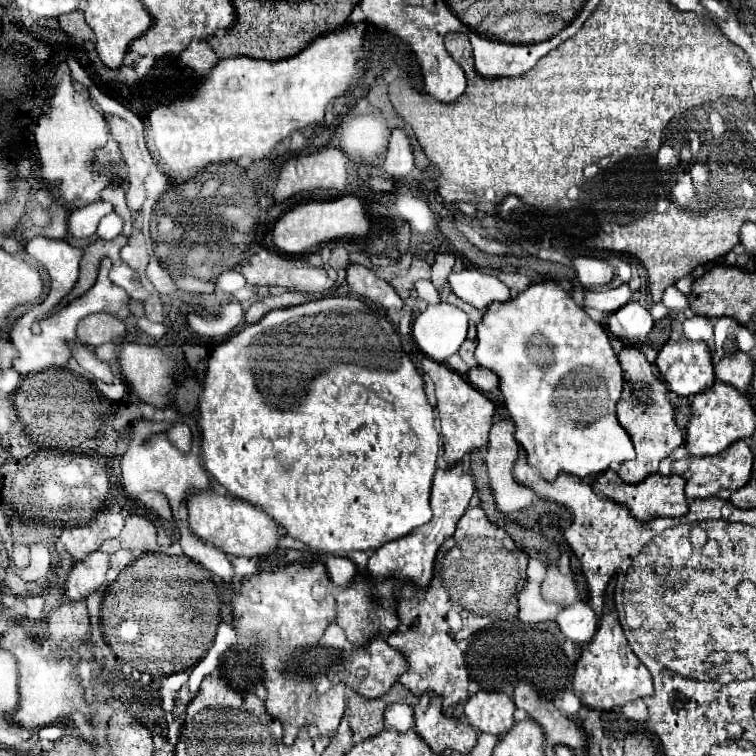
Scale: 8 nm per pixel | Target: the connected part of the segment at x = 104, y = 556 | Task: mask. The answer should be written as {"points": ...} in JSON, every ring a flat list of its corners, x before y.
{"points":[[94,551,86,559,76,561,66,581,68,597,76,601,98,589,106,581,108,563,110,563,110,555,102,551]]}

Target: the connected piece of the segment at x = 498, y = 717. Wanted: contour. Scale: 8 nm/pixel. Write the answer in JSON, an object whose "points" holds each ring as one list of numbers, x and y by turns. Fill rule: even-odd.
{"points":[[478,691,466,701,468,723,484,733,504,735,514,725,514,701,502,691]]}

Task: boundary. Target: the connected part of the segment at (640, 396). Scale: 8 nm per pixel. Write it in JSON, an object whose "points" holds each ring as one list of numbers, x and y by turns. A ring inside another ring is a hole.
{"points":[[626,345,618,353,618,361,624,371,624,389,622,389,622,397,616,405,616,417,618,417,620,425,630,433,630,439,636,449,636,459,626,461,620,467,618,475,626,483,640,483,642,479,646,479,648,475,658,471,658,463,664,457,668,457,678,445,682,445,684,437,682,437,680,427,674,421,674,407,668,399,670,391,668,391,666,383,656,375,656,367,652,363,648,363,642,349,634,347,634,345]]}

